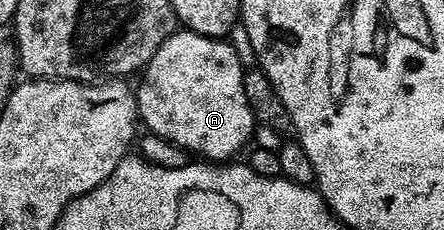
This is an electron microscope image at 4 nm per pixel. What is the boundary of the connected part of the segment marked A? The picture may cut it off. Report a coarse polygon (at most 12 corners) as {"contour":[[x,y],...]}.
{"contour":[[176,29],[137,86],[142,125],[223,164],[252,137],[230,41]]}

